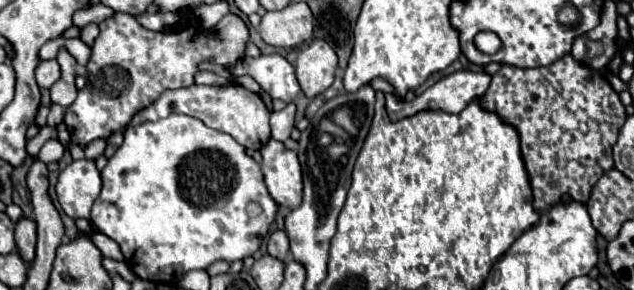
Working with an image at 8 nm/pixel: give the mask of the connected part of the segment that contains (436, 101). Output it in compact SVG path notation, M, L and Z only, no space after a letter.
M456 71L452 75L442 77L438 83L428 87L422 95L418 95L414 101L396 101L392 93L386 93L386 111L392 121L412 117L424 109L444 109L446 113L460 113L468 103L472 103L476 97L484 95L490 85L490 75L484 71Z

